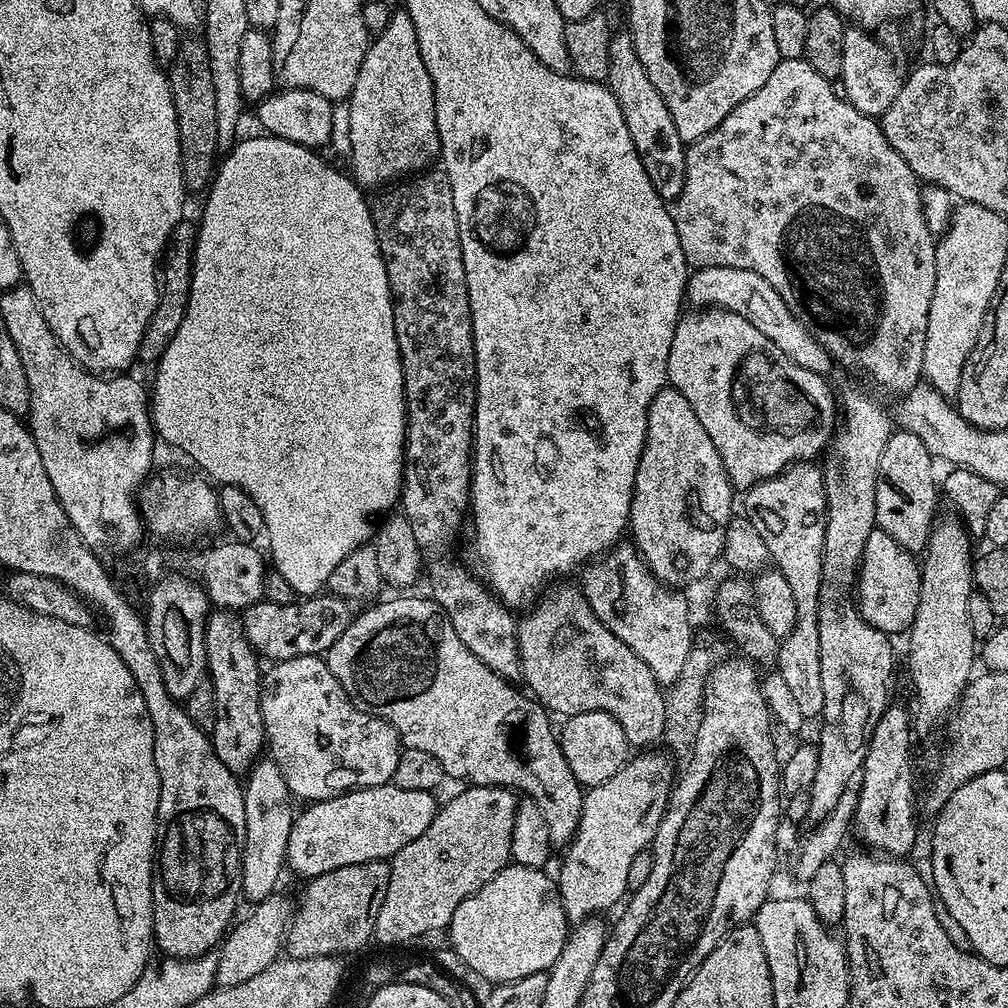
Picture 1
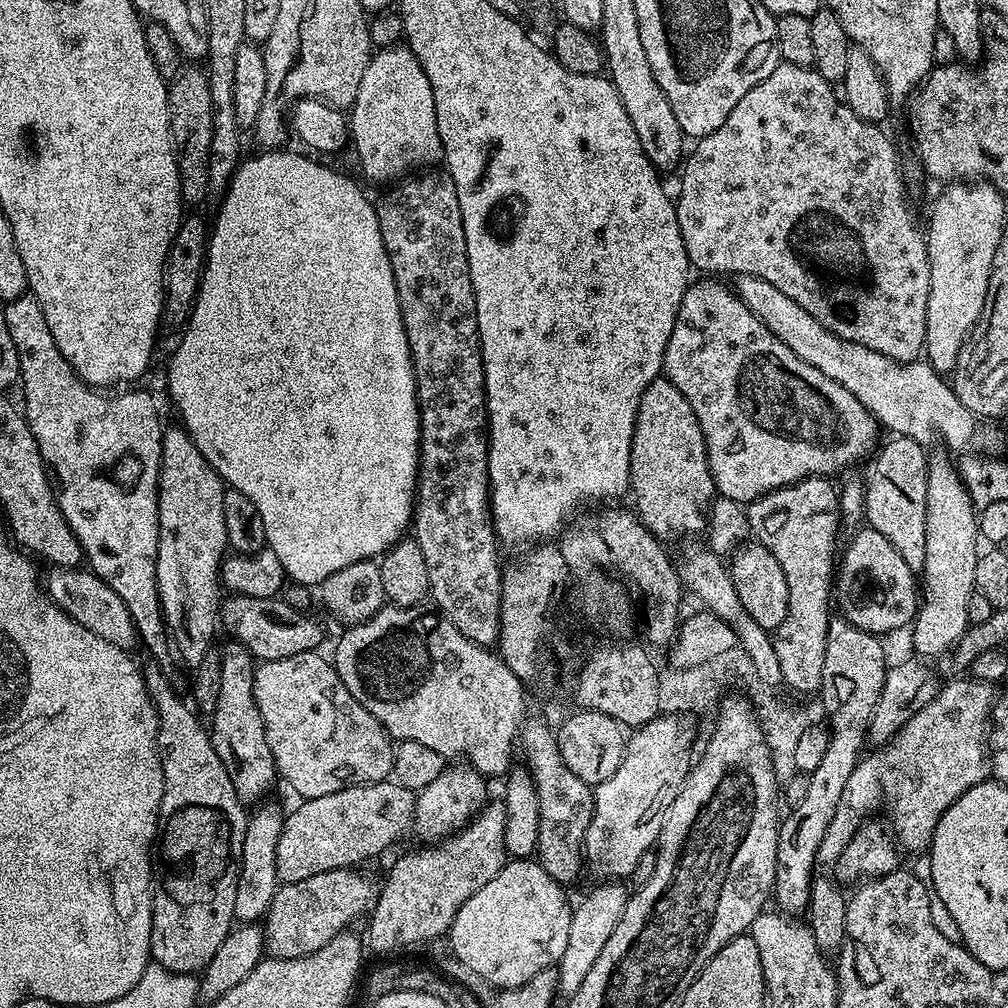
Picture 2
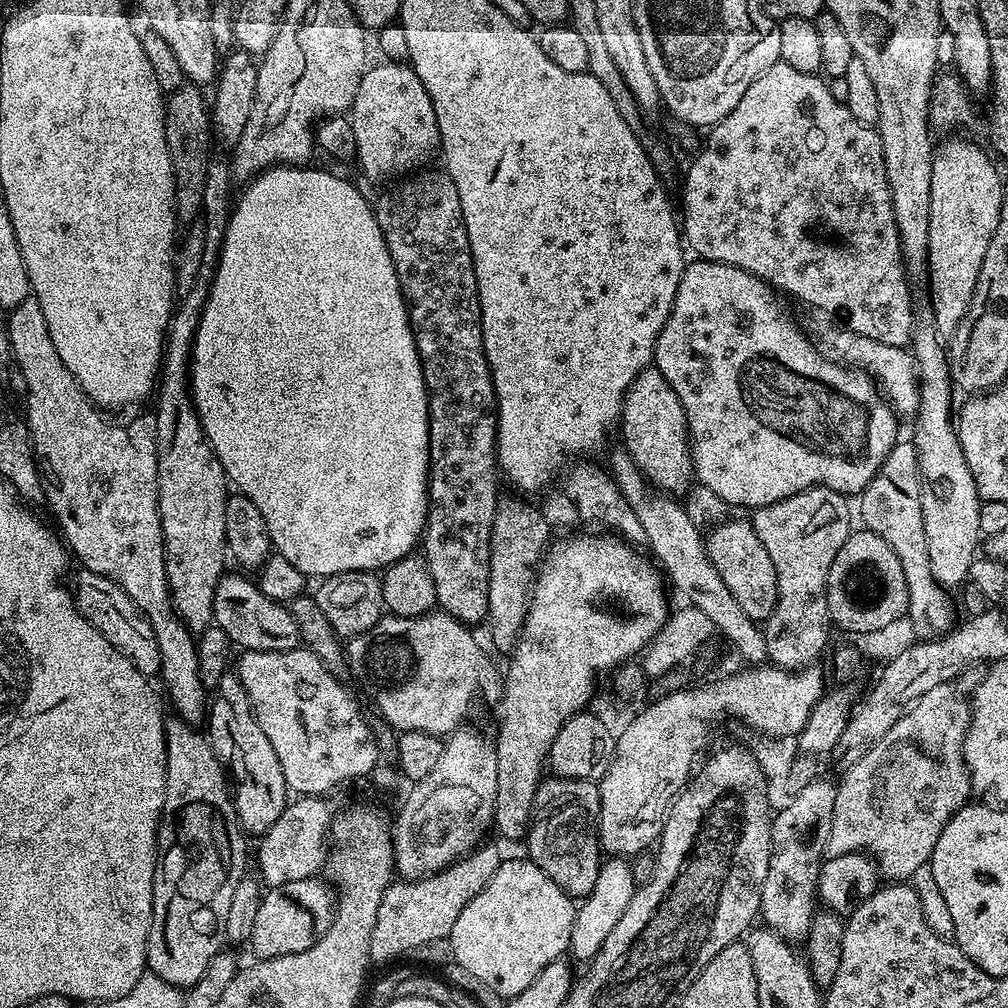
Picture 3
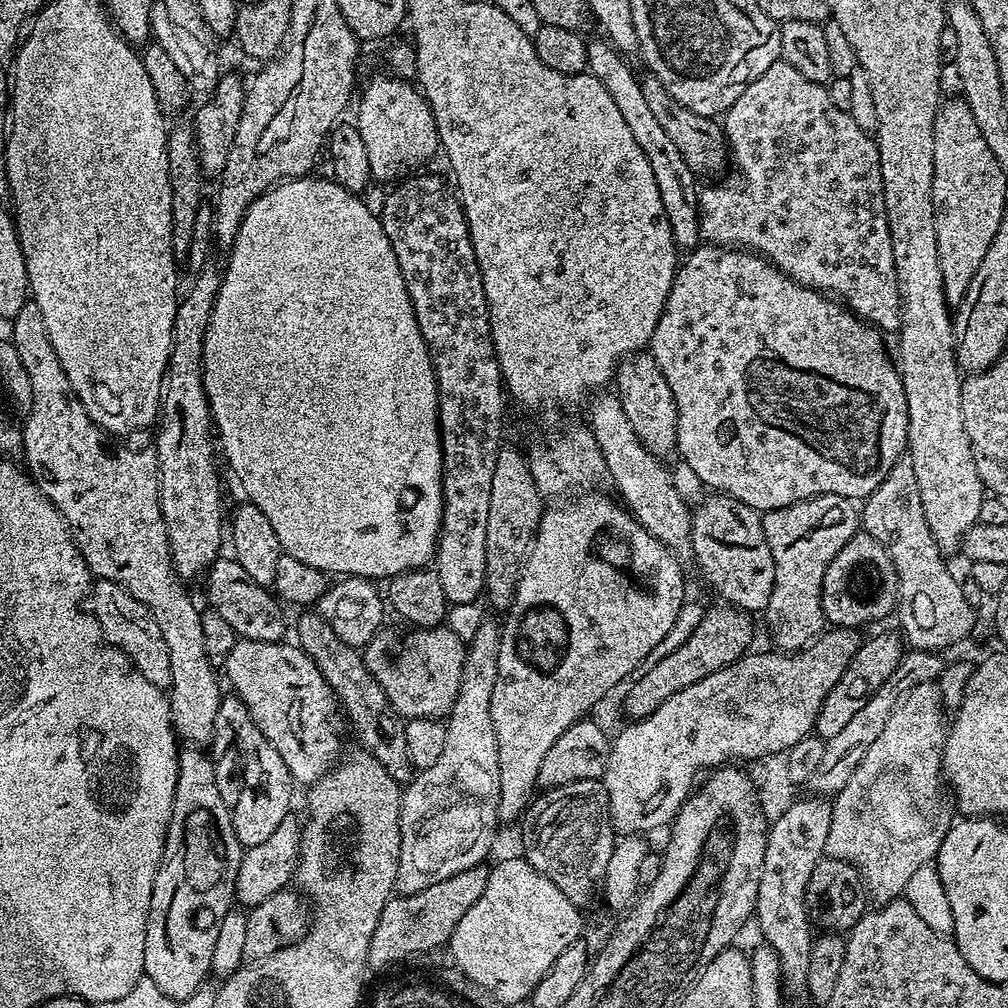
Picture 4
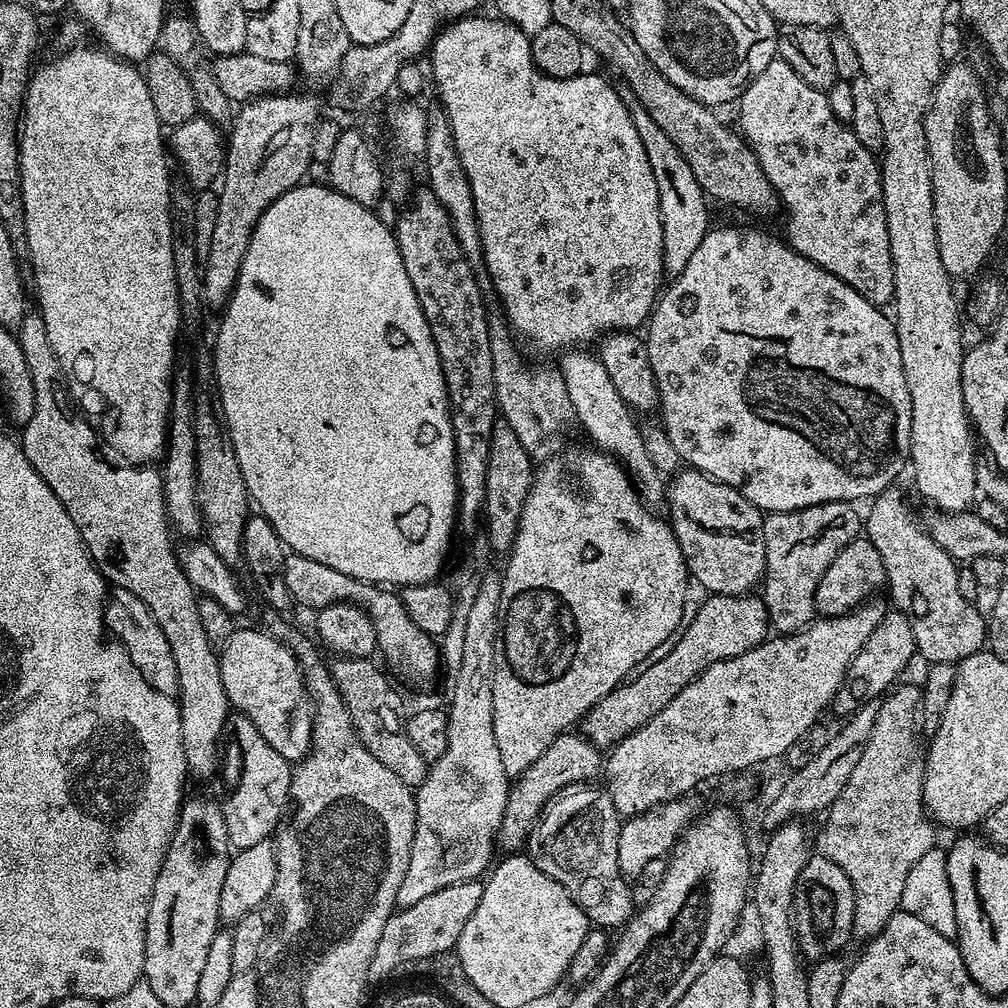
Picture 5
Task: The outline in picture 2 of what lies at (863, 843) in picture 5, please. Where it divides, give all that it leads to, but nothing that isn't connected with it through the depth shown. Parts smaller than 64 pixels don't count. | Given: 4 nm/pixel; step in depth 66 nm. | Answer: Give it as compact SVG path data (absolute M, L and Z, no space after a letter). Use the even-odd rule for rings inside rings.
M952 680L941 687L929 704L921 704L905 724L897 730L896 735L887 744L877 747L876 752L869 751L857 764L854 774L846 781L846 790L838 798L838 810L826 826L822 846L818 846L817 861L834 862L846 850L850 838L860 829L860 825L869 819L880 807L888 811L887 819L901 849L909 848L913 854L920 854L931 845L932 835L938 826L938 818L955 800L962 798L970 786L981 784L990 776L990 717L994 707L993 685L982 680Z

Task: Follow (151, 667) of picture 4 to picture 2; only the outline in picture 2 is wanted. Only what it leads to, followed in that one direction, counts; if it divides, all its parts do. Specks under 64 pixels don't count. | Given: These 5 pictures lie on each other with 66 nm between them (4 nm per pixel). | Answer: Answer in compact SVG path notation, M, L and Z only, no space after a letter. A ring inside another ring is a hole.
M52 566L47 570L49 572L48 584L46 580L46 595L62 611L73 616L82 626L86 626L86 630L106 638L106 642L110 642L114 646L132 650L136 642L138 644L136 623L130 610L126 610L126 602L122 602L122 598L118 598L118 594L114 594L114 590L110 590L110 586L102 577L97 576L91 570L80 572L81 570L77 567Z

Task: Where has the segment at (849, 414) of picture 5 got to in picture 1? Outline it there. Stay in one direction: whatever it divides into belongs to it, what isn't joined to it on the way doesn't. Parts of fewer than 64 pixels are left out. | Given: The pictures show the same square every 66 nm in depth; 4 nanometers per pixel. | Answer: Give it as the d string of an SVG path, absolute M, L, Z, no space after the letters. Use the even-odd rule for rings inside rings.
M705 308L703 310L692 310L681 315L674 330L674 342L670 342L670 358L668 359L668 384L677 388L684 395L686 402L694 406L694 414L698 414L698 422L710 434L710 442L718 450L722 458L722 466L726 466L726 474L730 478L733 489L747 490L753 488L758 482L768 480L771 476L776 476L783 472L785 468L792 467L793 464L811 461L819 457L821 453L831 444L834 433L838 428L838 400L832 397L832 388L827 384L825 377L818 372L811 372L786 358L762 330L754 330L754 326L746 318L742 318L733 312L727 312L725 308Z

